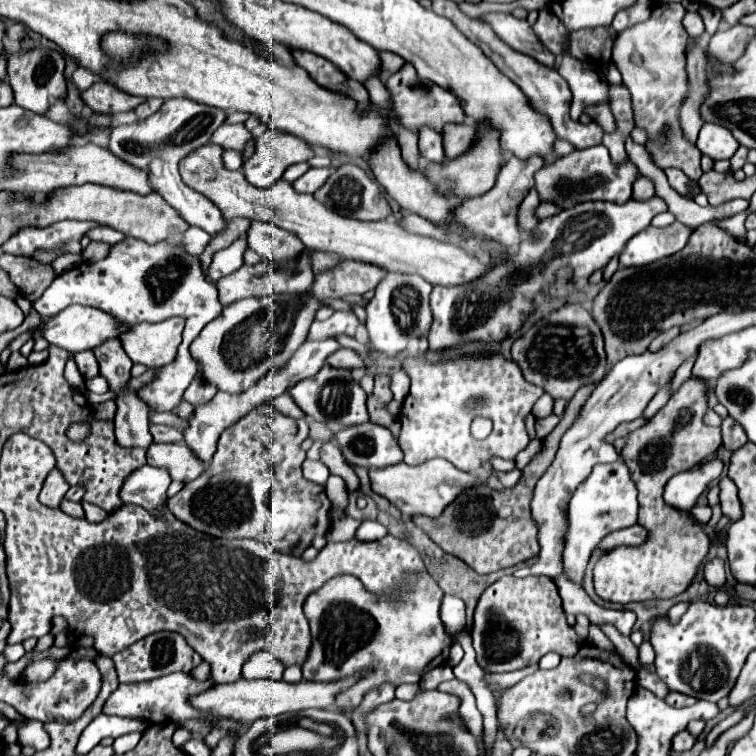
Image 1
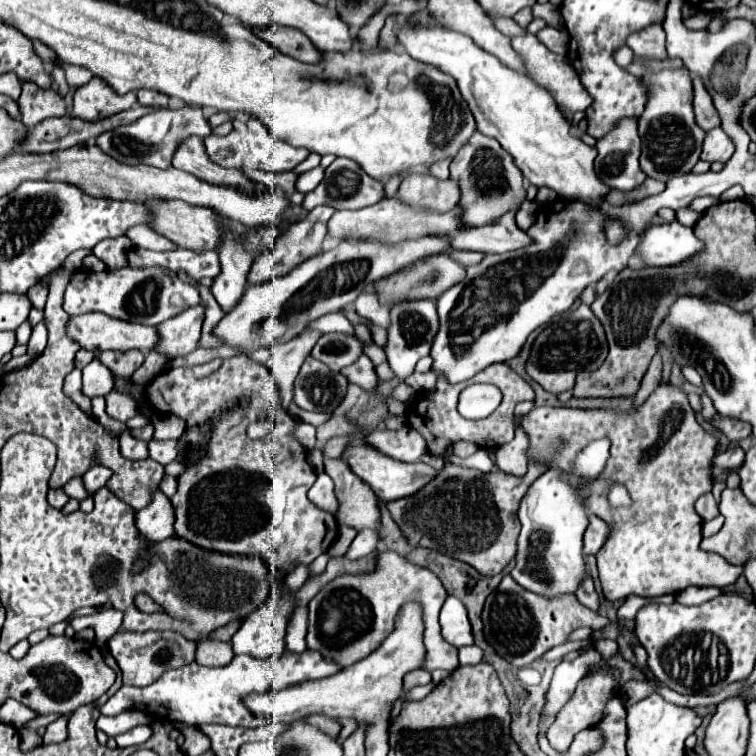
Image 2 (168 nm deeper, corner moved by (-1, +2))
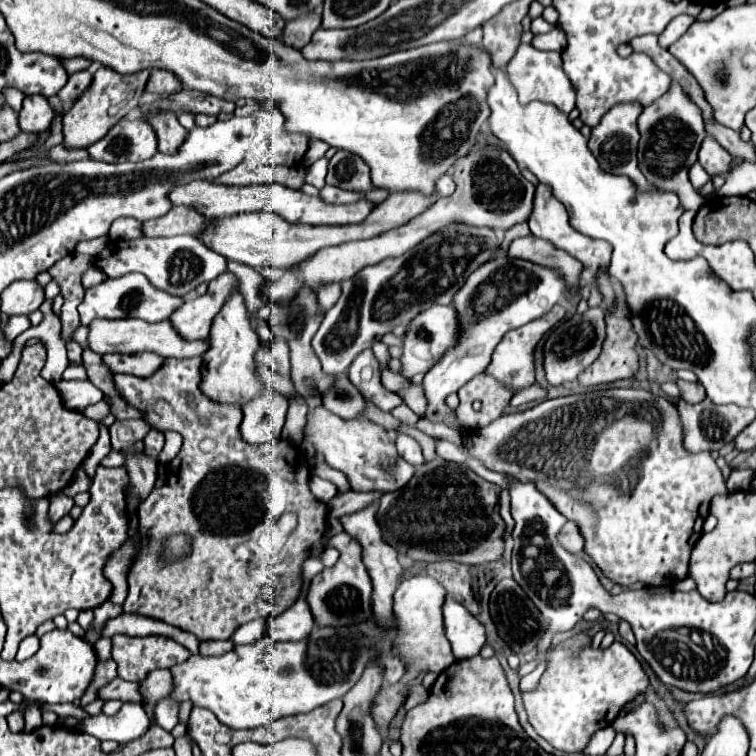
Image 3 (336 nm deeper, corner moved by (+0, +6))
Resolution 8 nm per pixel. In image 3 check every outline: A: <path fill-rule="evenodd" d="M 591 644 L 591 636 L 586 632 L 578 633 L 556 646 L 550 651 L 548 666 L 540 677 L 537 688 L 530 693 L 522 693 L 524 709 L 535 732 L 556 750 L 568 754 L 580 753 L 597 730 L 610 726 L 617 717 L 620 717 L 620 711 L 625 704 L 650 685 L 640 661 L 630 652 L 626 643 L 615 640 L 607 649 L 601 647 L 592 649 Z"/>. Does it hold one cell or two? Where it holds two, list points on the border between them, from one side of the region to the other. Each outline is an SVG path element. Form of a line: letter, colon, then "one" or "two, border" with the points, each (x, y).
A: one

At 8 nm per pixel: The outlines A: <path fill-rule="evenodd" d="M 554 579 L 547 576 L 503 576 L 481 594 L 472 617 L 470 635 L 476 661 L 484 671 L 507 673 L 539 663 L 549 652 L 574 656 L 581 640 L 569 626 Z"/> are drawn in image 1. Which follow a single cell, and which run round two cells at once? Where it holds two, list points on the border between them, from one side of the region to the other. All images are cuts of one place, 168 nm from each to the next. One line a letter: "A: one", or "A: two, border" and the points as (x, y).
A: one

